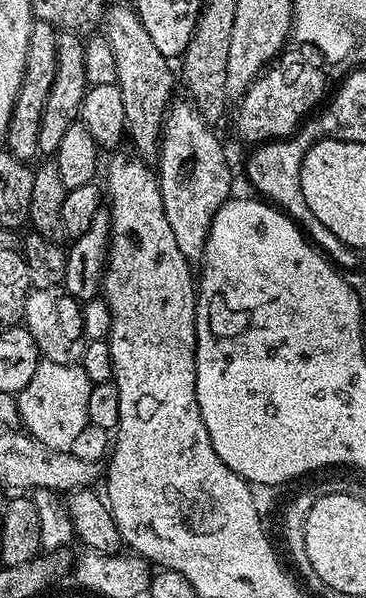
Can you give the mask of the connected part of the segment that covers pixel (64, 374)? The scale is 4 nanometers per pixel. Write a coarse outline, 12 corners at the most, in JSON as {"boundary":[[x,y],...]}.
{"boundary":[[42,359],[16,398],[25,432],[69,451],[90,423],[79,364]]}

